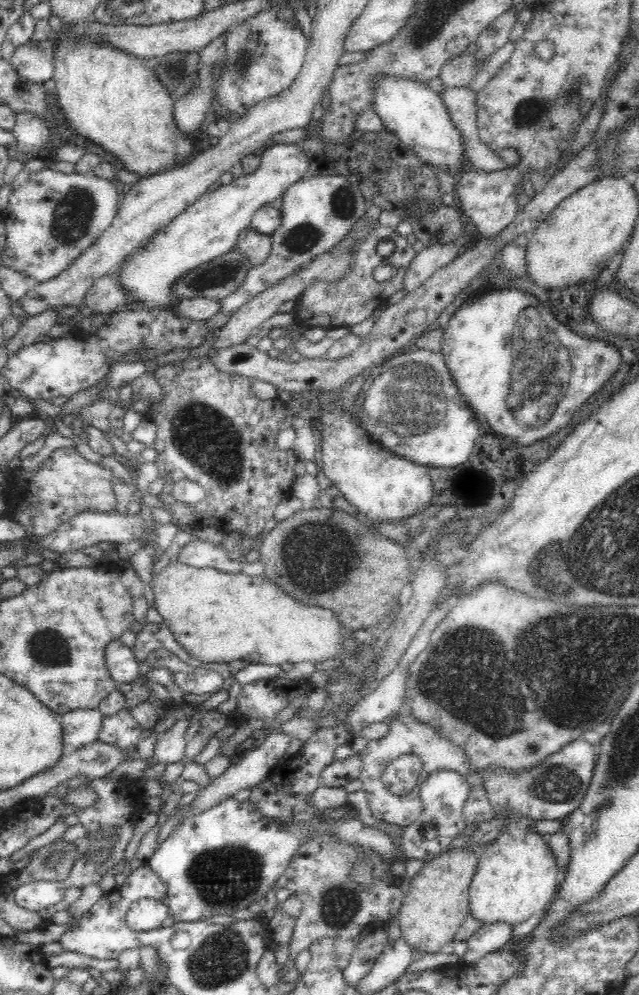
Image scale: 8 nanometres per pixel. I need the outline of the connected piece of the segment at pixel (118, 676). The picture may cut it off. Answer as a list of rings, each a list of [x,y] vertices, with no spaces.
[[[119,639],[106,646],[105,663],[112,680],[118,685],[132,682],[139,674],[139,660],[134,651],[124,646]]]

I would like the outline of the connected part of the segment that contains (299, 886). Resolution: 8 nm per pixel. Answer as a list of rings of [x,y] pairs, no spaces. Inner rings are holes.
[[[330,837],[303,844],[292,856],[288,867],[276,884],[279,889],[285,888],[291,891],[302,904],[302,912],[296,918],[296,924],[293,927],[288,962],[280,965],[280,977],[294,968],[296,955],[320,937],[334,939],[336,964],[345,969],[350,962],[352,952],[367,934],[373,933],[377,928],[385,927],[399,917],[404,892],[398,887],[390,886],[388,863],[388,861],[382,861],[370,849],[364,849],[358,844],[338,843],[336,839],[330,839]],[[360,854],[367,854],[367,858],[375,867],[373,884],[366,889],[356,885],[350,879],[352,864],[358,860]]]

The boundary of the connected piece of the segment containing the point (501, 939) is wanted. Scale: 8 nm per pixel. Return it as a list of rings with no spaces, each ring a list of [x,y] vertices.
[[[504,923],[482,925],[474,931],[465,943],[467,951],[460,958],[461,964],[469,966],[481,959],[487,952],[498,951],[510,946],[510,933],[514,927]]]

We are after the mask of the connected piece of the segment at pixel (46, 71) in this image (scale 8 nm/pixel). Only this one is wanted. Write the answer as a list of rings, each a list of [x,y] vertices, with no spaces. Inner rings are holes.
[[[32,40],[17,46],[8,63],[22,79],[36,83],[45,83],[54,74],[52,59]]]

